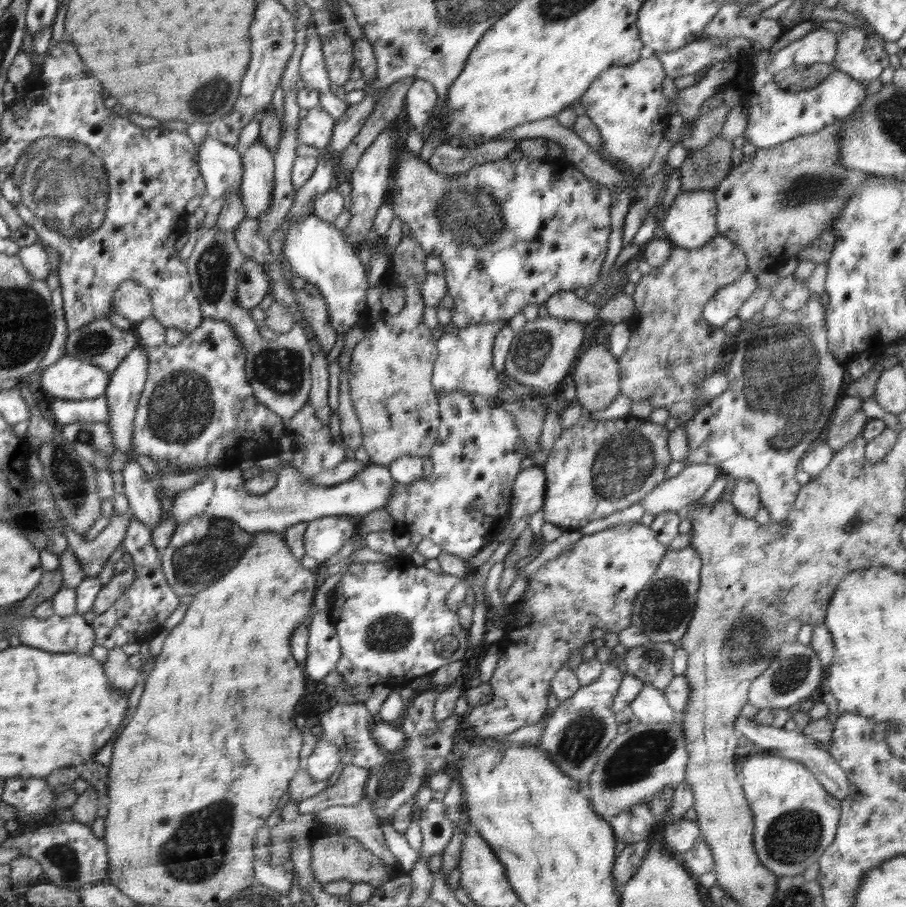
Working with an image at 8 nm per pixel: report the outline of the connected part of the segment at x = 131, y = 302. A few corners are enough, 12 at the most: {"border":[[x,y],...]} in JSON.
{"border":[[126,280],[112,310],[133,325],[153,316],[149,288]]}

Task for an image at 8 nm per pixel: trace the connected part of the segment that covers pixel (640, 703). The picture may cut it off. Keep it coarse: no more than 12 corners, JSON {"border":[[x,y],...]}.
{"border":[[644,685],[630,710],[642,724],[673,723],[663,691]]}

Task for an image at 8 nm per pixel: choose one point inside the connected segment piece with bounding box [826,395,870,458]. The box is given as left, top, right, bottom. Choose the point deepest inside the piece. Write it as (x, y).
(847, 422)

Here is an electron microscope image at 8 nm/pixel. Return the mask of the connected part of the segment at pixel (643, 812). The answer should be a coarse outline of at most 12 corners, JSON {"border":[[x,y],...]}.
{"border":[[648,802],[619,812],[609,823],[617,842],[648,840],[656,824]]}

